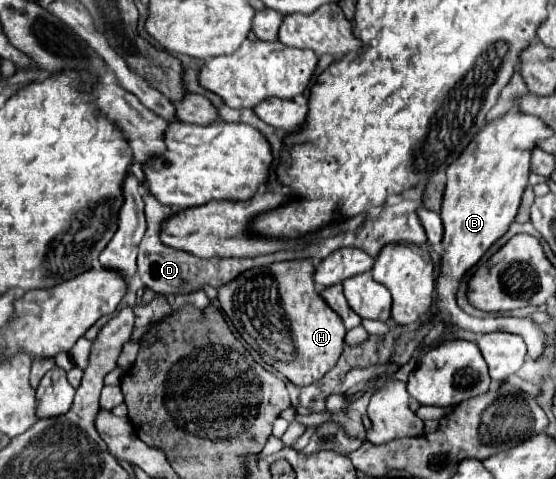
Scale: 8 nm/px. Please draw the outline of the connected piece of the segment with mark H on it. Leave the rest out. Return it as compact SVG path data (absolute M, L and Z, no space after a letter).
M310 258L274 262L268 266L268 274L276 278L276 294L280 294L280 310L284 310L284 322L288 322L288 338L292 338L292 346L296 346L296 358L304 358L304 362L276 362L276 370L292 384L308 386L320 380L340 358L346 334L344 324L316 290L314 264Z

